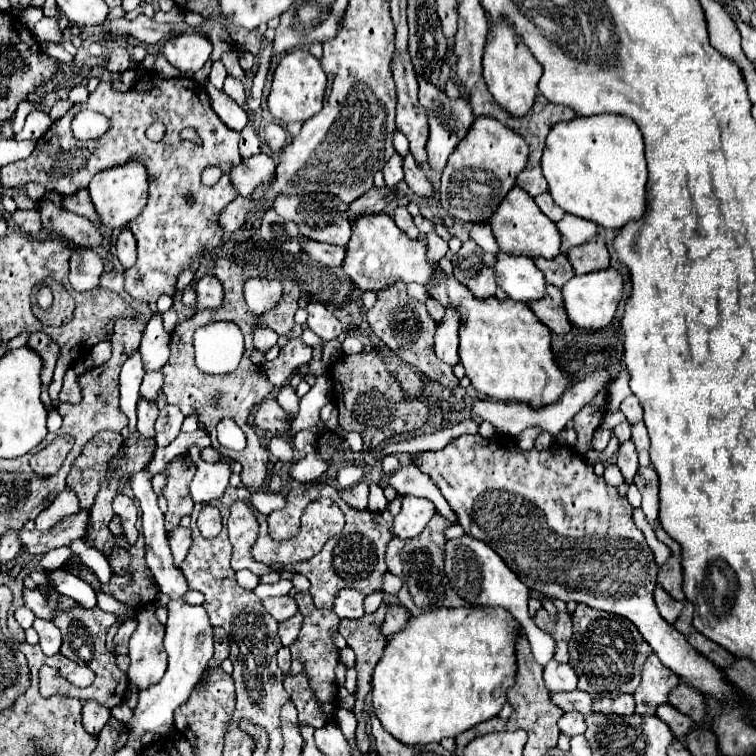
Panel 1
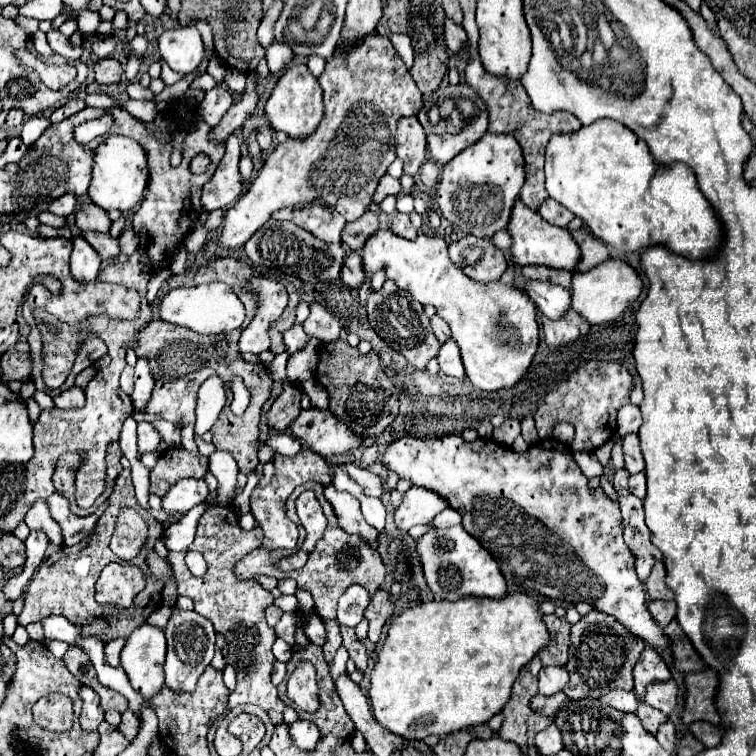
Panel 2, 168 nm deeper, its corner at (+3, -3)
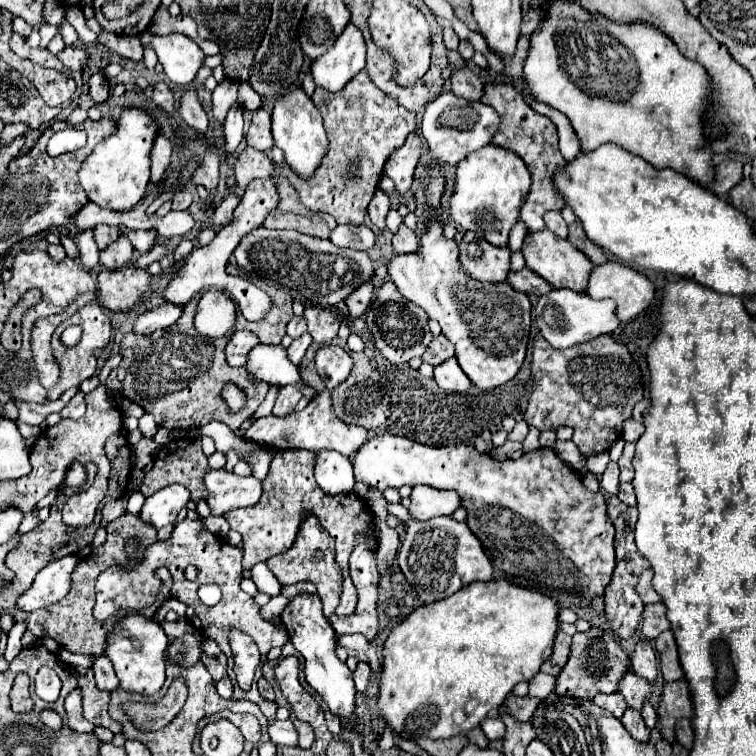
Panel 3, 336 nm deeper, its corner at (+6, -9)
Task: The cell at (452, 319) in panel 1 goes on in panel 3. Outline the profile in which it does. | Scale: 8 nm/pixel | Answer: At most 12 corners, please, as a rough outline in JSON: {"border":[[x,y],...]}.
{"border":[[448,358],[434,368],[436,384],[454,394],[470,390],[472,382]]}

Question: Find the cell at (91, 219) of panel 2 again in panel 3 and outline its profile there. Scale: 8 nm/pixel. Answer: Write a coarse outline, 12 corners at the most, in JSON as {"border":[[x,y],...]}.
{"border":[[98,224],[94,238],[106,250],[122,232],[116,226]]}

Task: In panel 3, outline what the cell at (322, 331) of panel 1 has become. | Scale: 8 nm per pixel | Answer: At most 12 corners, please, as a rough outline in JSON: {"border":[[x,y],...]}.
{"border":[[308,306],[304,318],[314,342],[336,338],[340,322],[330,310]]}

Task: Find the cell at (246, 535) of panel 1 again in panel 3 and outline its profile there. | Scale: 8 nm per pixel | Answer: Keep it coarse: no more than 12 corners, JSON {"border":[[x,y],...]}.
{"border":[[306,514],[294,546],[268,558],[280,584],[314,582],[334,614],[342,576],[332,538]]}

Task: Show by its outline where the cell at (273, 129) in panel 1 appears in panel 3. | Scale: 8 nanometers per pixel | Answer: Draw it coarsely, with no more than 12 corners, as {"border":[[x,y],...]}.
{"border":[[256,110],[246,144],[256,150],[274,146],[270,110]]}

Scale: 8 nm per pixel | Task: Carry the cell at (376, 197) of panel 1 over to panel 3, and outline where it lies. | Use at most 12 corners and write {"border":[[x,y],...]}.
{"border":[[336,226],[330,242],[338,248],[370,250],[374,232],[360,226]]}

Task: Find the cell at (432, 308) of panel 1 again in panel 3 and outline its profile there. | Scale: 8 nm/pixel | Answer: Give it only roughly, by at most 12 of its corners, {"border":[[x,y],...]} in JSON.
{"border":[[440,334],[428,344],[422,360],[438,366],[452,358],[450,340]]}

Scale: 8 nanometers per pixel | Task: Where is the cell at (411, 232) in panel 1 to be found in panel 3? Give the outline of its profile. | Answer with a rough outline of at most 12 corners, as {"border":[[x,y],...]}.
{"border":[[400,224],[392,238],[396,254],[410,254],[418,250],[414,230]]}

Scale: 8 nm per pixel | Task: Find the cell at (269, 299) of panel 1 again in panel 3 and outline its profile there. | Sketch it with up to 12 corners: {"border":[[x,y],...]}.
{"border":[[236,330],[224,352],[246,356],[260,340],[248,330]]}

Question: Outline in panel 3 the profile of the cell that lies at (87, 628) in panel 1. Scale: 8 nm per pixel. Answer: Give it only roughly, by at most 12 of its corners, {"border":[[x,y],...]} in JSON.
{"border":[[90,668],[72,674],[84,696],[84,718],[112,734],[120,724],[108,716],[110,692],[96,688]]}

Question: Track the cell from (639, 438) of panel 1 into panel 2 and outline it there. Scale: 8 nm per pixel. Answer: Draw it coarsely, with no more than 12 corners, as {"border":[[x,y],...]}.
{"border":[[637,434],[623,438],[625,468],[631,474],[645,470]]}

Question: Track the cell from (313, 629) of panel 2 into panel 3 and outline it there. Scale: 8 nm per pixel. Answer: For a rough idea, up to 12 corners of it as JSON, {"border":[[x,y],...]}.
{"border":[[298,594],[280,618],[304,656],[306,682],[354,726],[352,672],[318,594]]}

